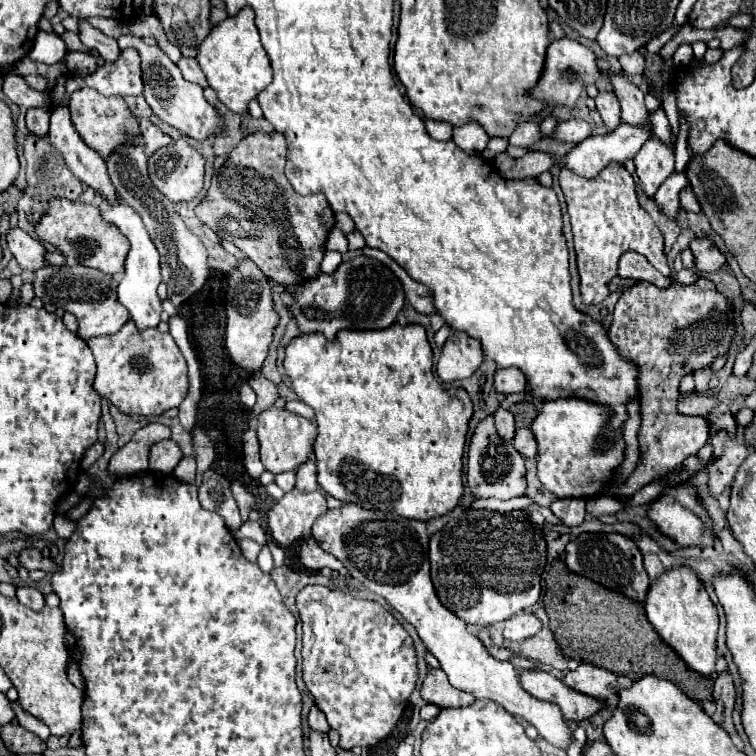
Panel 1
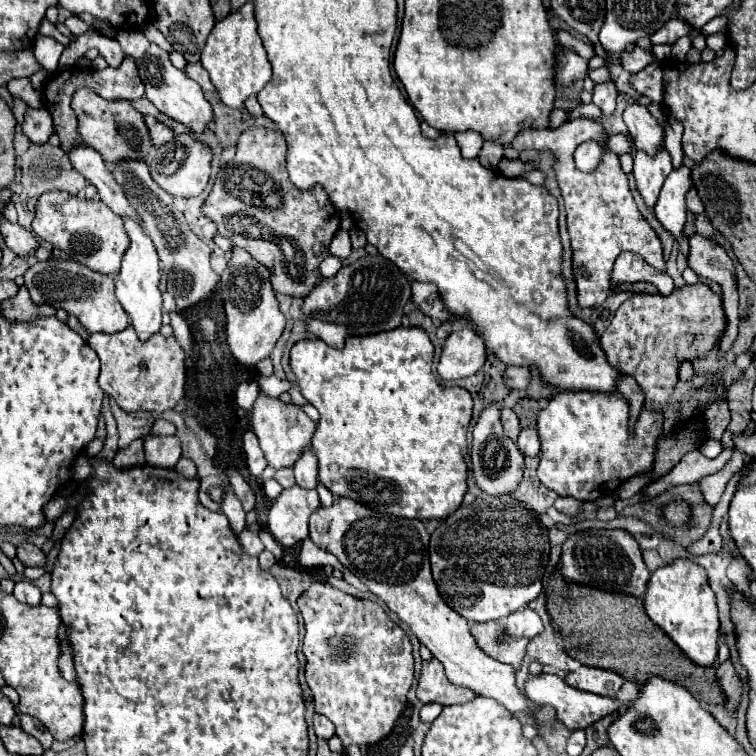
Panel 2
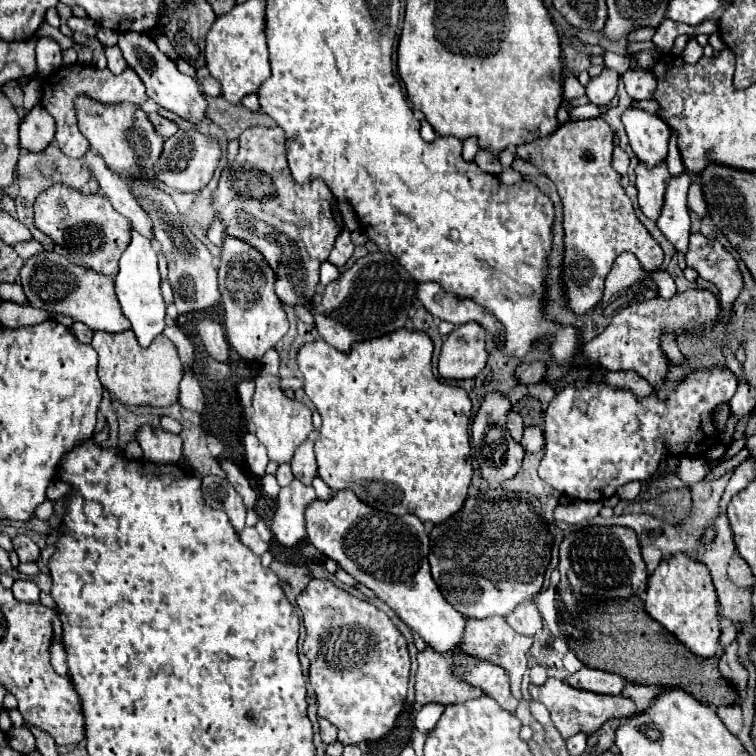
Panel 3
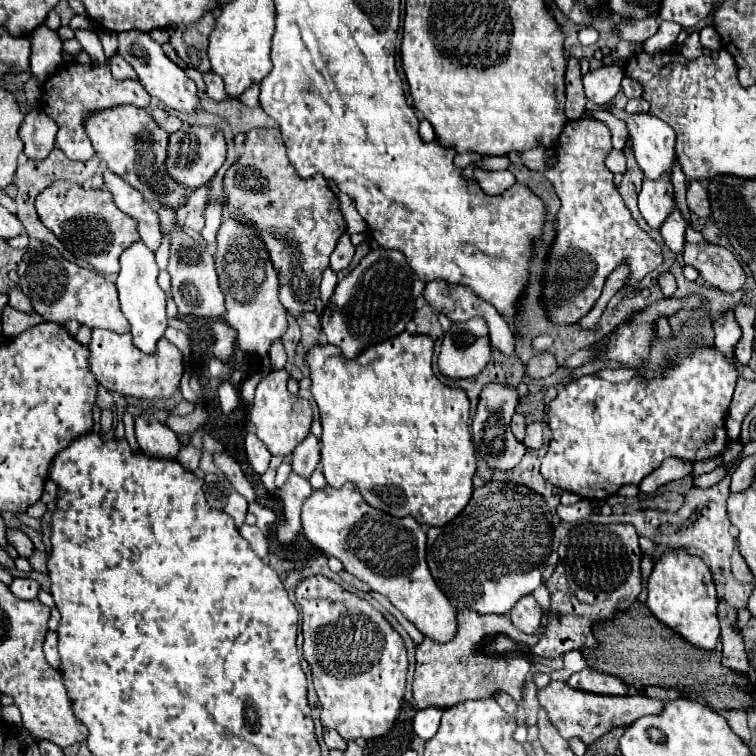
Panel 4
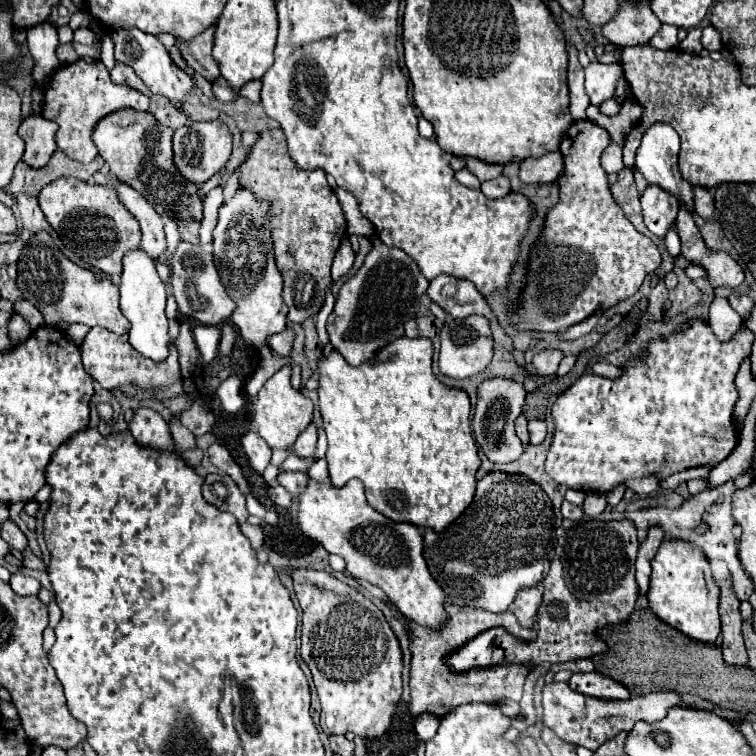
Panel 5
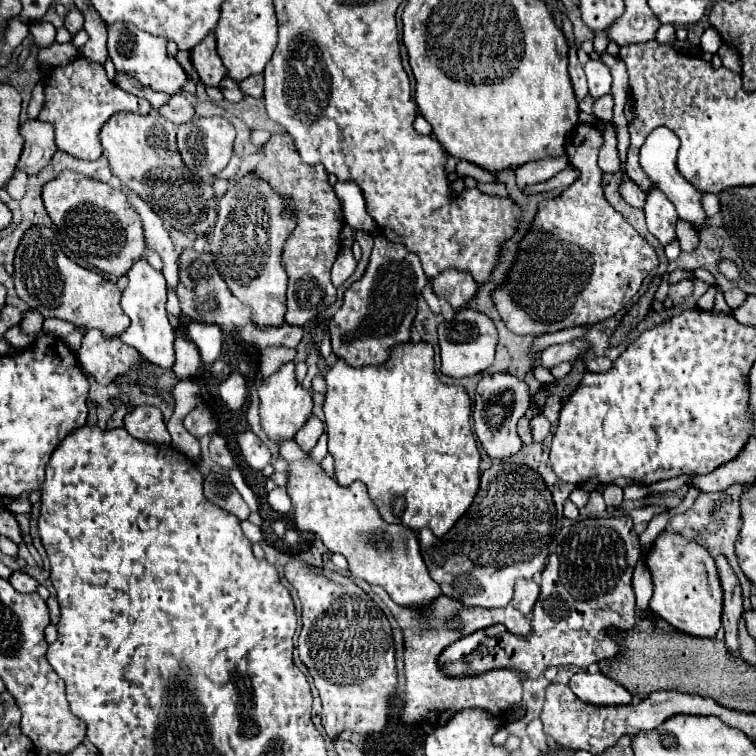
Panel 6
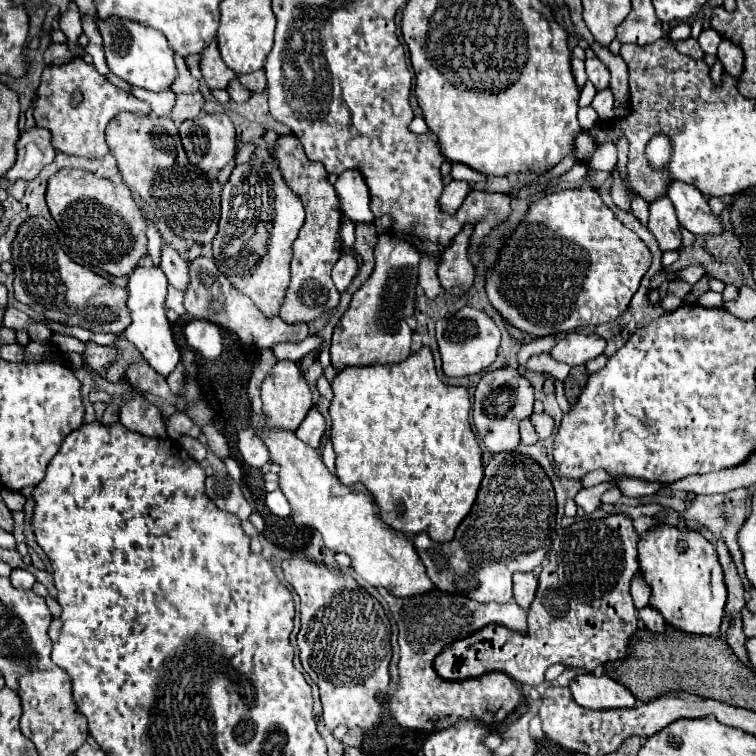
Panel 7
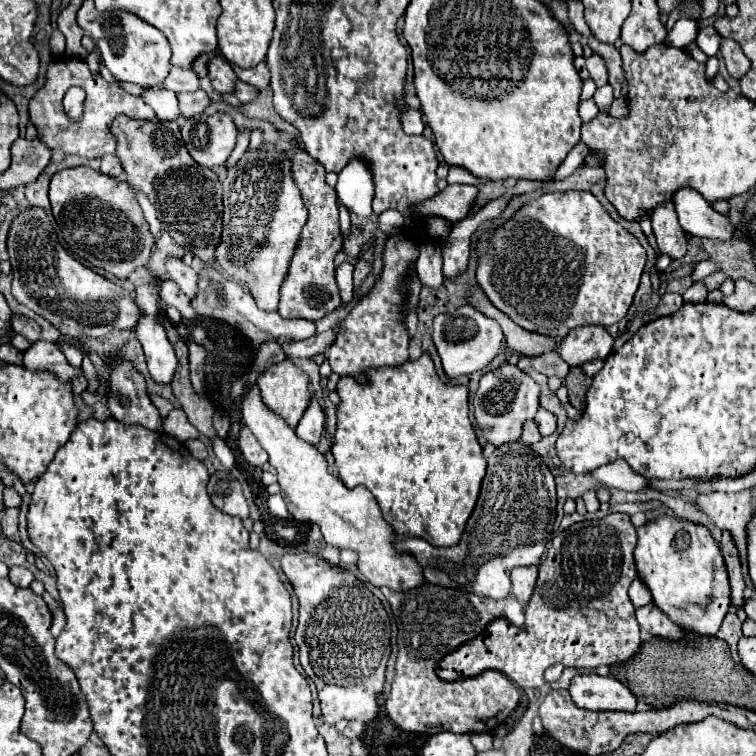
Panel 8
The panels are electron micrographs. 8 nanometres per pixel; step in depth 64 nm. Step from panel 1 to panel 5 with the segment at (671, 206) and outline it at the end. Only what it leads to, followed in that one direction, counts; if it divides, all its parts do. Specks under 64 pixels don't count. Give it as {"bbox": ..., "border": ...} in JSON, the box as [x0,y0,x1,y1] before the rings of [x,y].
{"bbox":[664,224,680,258],"border":[[[672,224],[672,226],[670,226],[668,234],[664,236],[664,242],[666,242],[668,252],[676,258],[676,256],[680,254],[680,236],[678,236],[678,230],[676,230],[676,224]]]}

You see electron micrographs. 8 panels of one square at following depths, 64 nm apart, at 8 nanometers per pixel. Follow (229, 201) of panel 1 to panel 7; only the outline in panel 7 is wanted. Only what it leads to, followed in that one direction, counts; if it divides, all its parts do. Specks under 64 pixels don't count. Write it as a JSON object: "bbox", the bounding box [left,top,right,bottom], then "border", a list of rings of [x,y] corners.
{"bbox":[272,134,342,324],"border":[[[292,134],[278,136],[276,148],[272,152],[272,160],[278,162],[278,170],[286,186],[300,196],[306,210],[306,220],[300,228],[298,238],[292,244],[292,264],[290,264],[292,280],[290,280],[284,304],[280,308],[280,318],[286,324],[310,322],[330,312],[332,308],[336,308],[340,302],[340,292],[336,290],[330,278],[330,270],[342,252],[342,240],[338,234],[342,212],[338,214],[338,196],[334,192],[334,186],[328,182],[328,172],[320,162],[306,160],[304,150],[300,148],[300,142],[296,140],[296,136]]]}

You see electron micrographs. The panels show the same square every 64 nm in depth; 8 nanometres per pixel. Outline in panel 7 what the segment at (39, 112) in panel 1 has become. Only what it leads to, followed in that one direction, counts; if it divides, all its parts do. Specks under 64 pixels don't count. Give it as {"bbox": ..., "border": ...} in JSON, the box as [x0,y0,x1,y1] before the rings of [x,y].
{"bbox":[8,126,56,182],"border":[[[34,126],[30,130],[24,130],[18,140],[16,164],[8,172],[10,182],[18,178],[32,180],[46,164],[54,160],[54,154],[56,150],[52,148],[52,134],[46,128]]]}

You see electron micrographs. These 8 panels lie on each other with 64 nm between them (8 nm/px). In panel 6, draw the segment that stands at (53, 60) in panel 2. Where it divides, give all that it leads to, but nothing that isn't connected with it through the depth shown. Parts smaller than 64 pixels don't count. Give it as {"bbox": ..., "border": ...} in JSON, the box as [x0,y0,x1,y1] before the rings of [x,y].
{"bbox":[30,22,56,48],"border":[[[34,22],[30,24],[30,36],[32,36],[32,42],[36,48],[48,48],[52,46],[56,40],[56,28],[50,24],[50,22]]]}

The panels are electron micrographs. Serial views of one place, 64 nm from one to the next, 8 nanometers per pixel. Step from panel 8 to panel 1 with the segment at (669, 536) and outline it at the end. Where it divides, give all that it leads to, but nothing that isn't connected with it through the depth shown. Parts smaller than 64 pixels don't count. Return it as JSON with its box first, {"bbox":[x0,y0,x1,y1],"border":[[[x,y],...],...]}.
{"bbox":[644,568,718,676],"border":[[[676,568],[654,580],[650,584],[644,608],[654,630],[670,648],[674,648],[674,652],[688,664],[690,670],[702,676],[710,676],[714,672],[718,612],[710,602],[708,592],[690,568]]]}

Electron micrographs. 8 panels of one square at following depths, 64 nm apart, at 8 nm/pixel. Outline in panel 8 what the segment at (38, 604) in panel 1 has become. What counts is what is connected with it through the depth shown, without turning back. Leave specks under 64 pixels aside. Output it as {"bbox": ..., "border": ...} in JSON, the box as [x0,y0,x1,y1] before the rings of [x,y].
{"bbox":[10,566,34,588],"border":[[[12,566],[12,568],[10,568],[10,582],[12,582],[14,586],[18,586],[18,588],[28,588],[28,586],[32,584],[32,580],[34,580],[34,576],[32,576],[30,570],[20,568],[20,566]]]}

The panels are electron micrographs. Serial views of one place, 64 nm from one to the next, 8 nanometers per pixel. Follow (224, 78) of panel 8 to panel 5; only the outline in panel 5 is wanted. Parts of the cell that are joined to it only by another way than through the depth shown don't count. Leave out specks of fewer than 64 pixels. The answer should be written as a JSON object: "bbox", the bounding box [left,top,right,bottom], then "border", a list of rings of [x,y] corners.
{"bbox":[176,24,220,80],"border":[[[214,24],[208,26],[204,32],[200,32],[198,36],[194,36],[192,40],[178,40],[176,38],[176,46],[182,52],[182,58],[186,60],[186,64],[190,68],[194,68],[196,72],[200,72],[206,80],[214,80],[220,70],[218,64],[212,62],[212,38],[214,38]]]}

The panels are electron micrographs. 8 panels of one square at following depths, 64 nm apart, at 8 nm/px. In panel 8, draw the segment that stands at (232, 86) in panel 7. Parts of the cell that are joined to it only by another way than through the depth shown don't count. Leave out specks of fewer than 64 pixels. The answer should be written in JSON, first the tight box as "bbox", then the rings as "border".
{"bbox":[234,82,258,104],"border":[[[236,82],[236,90],[234,90],[234,96],[242,102],[242,104],[246,104],[246,102],[252,102],[252,98],[258,94],[258,90],[256,88],[252,88],[252,86],[248,86],[248,84],[244,84],[244,82]]]}

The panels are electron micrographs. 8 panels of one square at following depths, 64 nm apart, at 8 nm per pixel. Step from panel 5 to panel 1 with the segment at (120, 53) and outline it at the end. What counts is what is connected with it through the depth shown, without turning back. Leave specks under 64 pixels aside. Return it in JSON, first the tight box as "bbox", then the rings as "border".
{"bbox":[118,36,224,142],"border":[[[120,36],[118,38],[118,46],[120,48],[136,48],[142,56],[142,80],[144,80],[144,98],[148,100],[152,112],[166,124],[174,126],[176,130],[180,130],[182,134],[186,134],[188,138],[194,138],[198,142],[210,138],[210,136],[222,136],[222,128],[224,128],[224,118],[220,116],[220,112],[208,104],[208,100],[202,94],[202,88],[198,84],[192,84],[188,80],[182,78],[182,72],[178,70],[178,66],[156,46],[150,44],[142,38],[134,38],[134,36]]]}

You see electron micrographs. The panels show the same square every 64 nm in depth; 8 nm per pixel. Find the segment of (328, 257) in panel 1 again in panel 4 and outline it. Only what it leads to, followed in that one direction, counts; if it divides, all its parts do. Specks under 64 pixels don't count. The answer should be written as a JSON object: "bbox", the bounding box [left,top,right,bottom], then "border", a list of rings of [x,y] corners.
{"bbox":[320,268,338,304],"border":[[[326,268],[324,274],[322,274],[320,284],[320,300],[322,300],[322,304],[328,304],[328,300],[330,300],[330,296],[332,296],[332,288],[336,286],[336,282],[338,282],[336,272],[334,272],[332,268]]]}

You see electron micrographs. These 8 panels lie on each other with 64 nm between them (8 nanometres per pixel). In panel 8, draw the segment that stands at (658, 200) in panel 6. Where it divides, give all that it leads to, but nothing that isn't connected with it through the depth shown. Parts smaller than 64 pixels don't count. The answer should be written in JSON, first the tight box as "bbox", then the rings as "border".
{"bbox":[652,202,686,258],"border":[[[672,202],[658,204],[652,210],[652,230],[656,236],[658,250],[672,258],[682,258],[686,254],[686,236],[682,226],[678,224],[676,210]]]}

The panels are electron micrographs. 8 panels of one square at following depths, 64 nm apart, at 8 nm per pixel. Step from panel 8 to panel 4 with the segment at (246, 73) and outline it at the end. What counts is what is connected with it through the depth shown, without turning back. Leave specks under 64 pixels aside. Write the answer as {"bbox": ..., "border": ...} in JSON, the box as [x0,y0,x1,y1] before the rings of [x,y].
{"bbox":[240,84,258,108],"border":[[[254,84],[252,88],[248,88],[242,96],[240,96],[240,102],[242,104],[246,104],[246,106],[250,106],[250,108],[256,108],[258,106],[258,84]]]}

